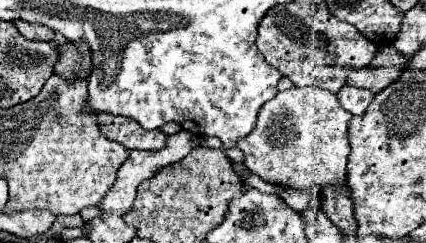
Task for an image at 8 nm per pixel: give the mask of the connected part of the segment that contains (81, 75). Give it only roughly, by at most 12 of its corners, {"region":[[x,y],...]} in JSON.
{"region":[[87,42],[57,46],[55,74],[87,80],[93,72]]}

